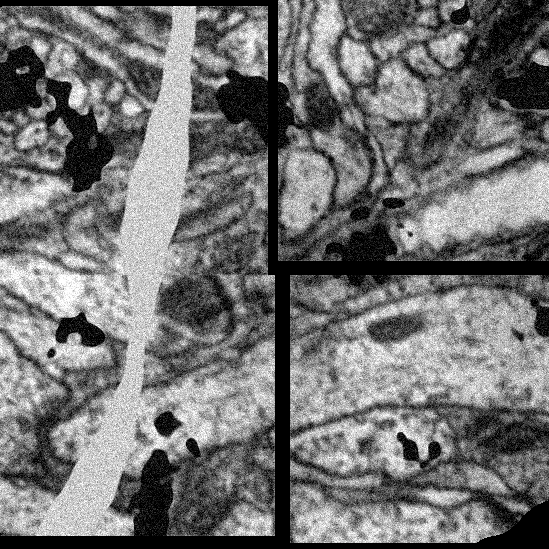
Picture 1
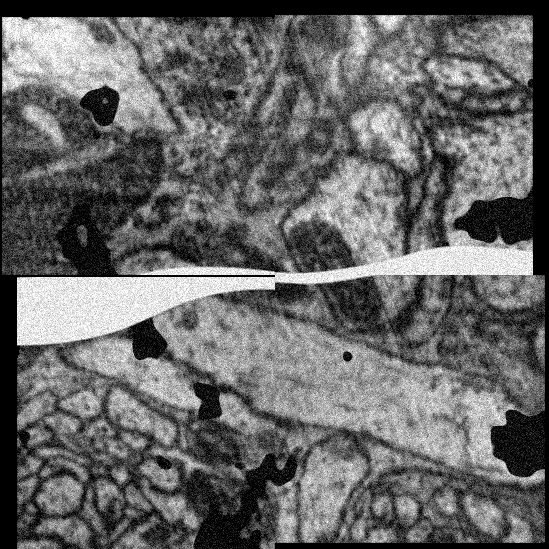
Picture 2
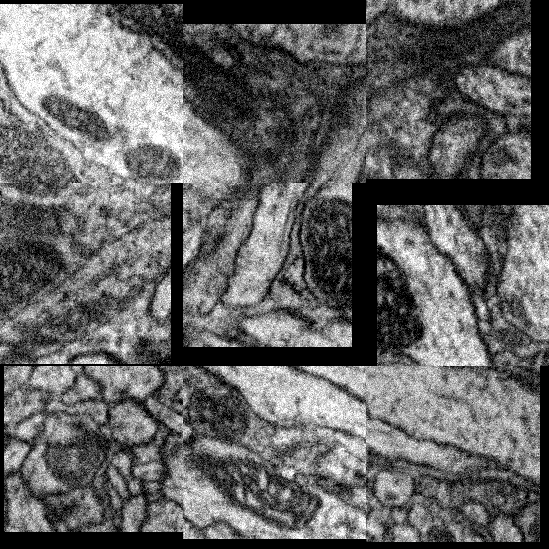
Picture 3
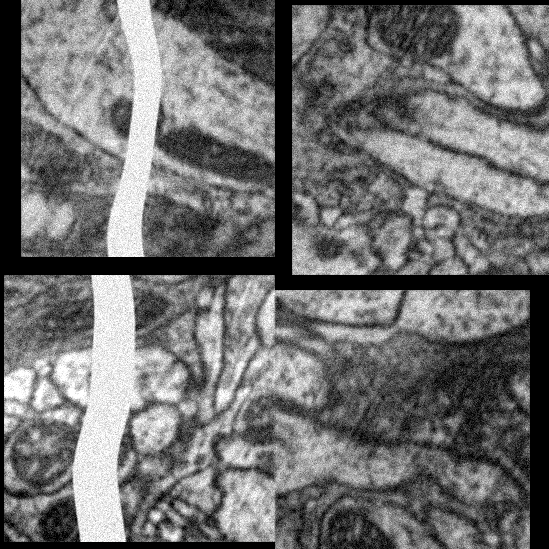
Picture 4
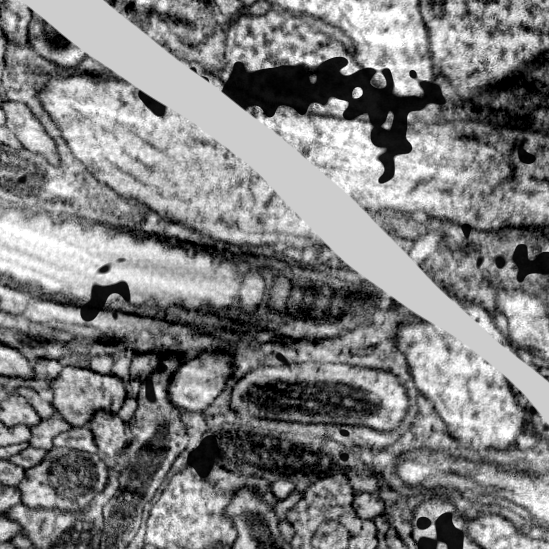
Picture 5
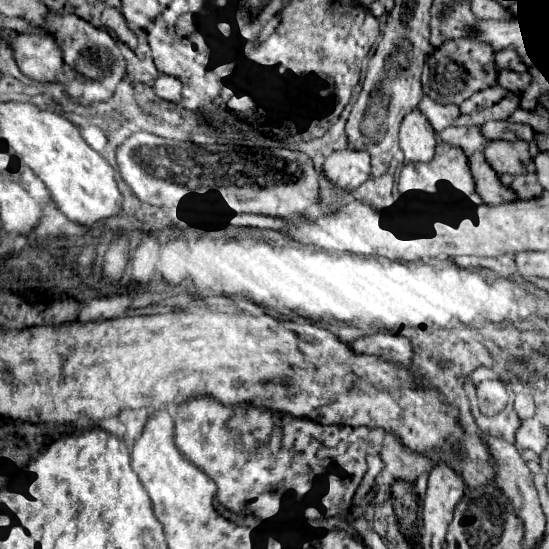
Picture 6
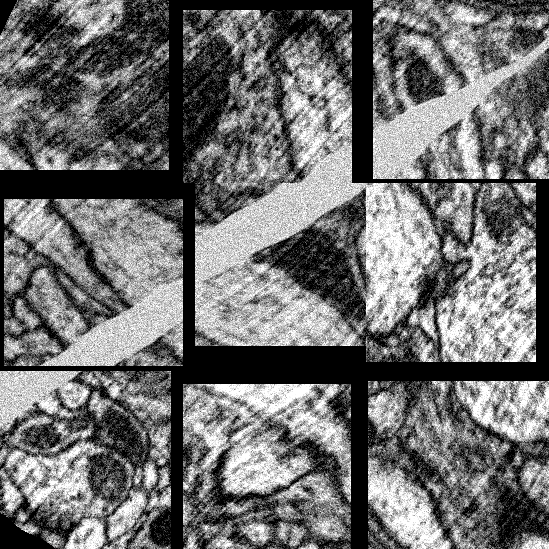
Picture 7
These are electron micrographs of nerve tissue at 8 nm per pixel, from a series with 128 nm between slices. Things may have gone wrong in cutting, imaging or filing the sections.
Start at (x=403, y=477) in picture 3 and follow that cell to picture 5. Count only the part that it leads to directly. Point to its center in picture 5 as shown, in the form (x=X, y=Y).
(x=366, y=505)

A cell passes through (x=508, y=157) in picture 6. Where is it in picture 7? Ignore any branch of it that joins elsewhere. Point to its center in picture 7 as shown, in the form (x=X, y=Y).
(x=10, y=274)

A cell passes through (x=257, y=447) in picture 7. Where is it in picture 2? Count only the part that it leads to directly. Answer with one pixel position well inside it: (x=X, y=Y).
(x=333, y=470)

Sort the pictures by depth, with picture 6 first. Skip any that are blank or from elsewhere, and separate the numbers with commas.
6, 5, 1, 4, 3, 2, 7

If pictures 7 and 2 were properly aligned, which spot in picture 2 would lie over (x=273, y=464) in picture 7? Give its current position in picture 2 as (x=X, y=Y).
(x=351, y=438)

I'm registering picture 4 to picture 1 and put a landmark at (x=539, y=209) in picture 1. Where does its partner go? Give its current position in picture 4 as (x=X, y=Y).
(x=37, y=203)

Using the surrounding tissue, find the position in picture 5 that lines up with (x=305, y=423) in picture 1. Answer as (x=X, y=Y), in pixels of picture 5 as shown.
(x=352, y=125)

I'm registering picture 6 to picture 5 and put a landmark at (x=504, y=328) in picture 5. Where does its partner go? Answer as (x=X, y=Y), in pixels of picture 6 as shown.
(x=58, y=221)

